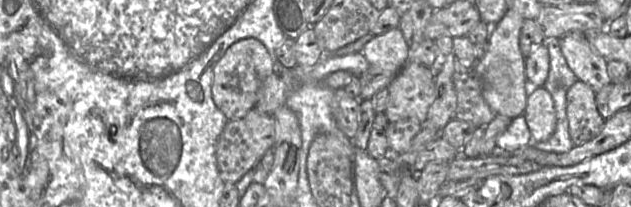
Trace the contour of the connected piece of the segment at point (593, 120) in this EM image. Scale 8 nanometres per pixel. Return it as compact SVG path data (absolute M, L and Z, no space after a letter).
M577 80L567 92L567 118L569 134L574 145L593 140L602 130L605 119L596 105L596 92Z

